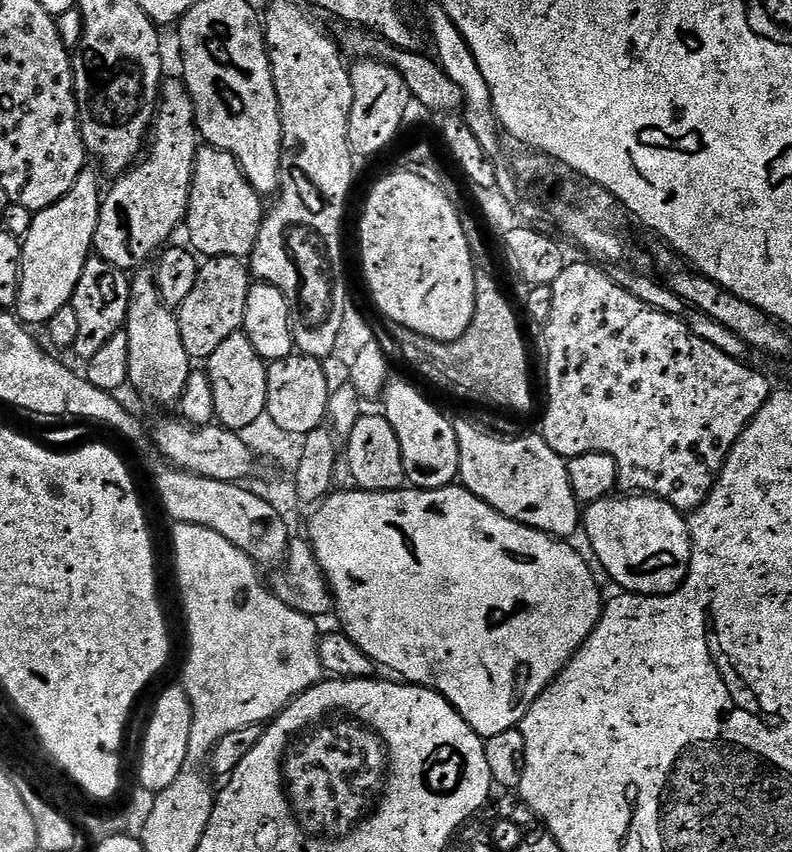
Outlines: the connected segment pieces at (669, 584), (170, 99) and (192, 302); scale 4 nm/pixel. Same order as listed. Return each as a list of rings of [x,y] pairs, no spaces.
[[[613,494],[607,500],[587,505],[582,512],[582,532],[588,535],[588,544],[600,559],[617,589],[638,596],[668,596],[677,592],[688,577],[692,561],[692,535],[685,513],[679,512],[670,502],[647,494]]]
[[[165,79],[160,86],[156,118],[150,129],[146,155],[123,173],[117,179],[120,181],[109,192],[107,189],[100,201],[95,255],[115,268],[140,270],[147,265],[144,263],[148,259],[151,261],[171,241],[168,239],[175,234],[176,227],[179,224],[181,227],[188,219],[188,199],[196,155],[201,147],[202,137],[196,126],[196,107],[188,87],[183,79]]]
[[[213,256],[200,265],[198,282],[178,309],[178,319],[182,330],[182,346],[193,361],[204,362],[230,334],[241,331],[244,326],[247,298],[254,280],[250,268],[239,256]]]

